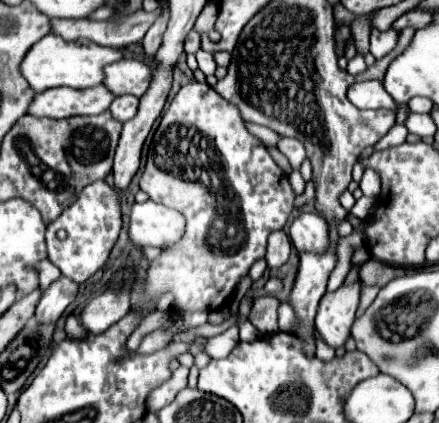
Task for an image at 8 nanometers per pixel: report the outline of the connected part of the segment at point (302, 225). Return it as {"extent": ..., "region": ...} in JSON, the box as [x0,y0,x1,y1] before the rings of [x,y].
{"extent":[290,214,330,254],"region":[[[300,214],[290,226],[290,238],[298,252],[324,254],[330,246],[328,222],[320,214]]]}

